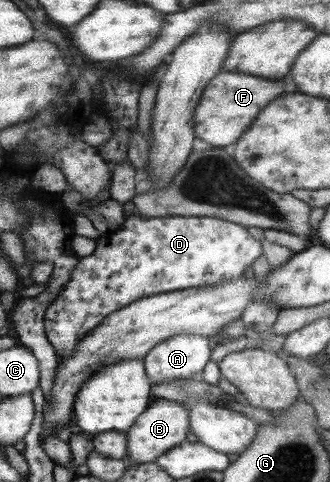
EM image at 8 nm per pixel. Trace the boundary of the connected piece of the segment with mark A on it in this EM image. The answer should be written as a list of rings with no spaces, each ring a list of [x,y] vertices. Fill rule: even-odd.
[[[195,333],[173,336],[143,358],[147,376],[156,384],[193,379],[193,374],[203,372],[209,362],[209,346],[207,337]]]

